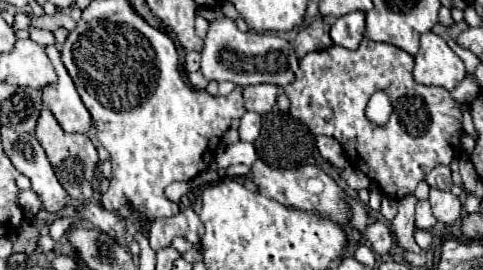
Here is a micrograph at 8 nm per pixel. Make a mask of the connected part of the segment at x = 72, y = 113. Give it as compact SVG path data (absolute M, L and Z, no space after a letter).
M51 45L51 47L45 47L45 51L55 67L57 83L47 85L43 89L43 101L47 103L47 107L51 109L51 113L55 115L55 119L67 133L87 133L89 127L93 125L93 121L91 121L91 115L85 109L67 69L61 63L59 49Z

